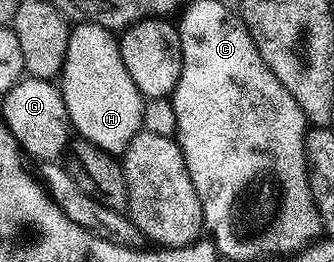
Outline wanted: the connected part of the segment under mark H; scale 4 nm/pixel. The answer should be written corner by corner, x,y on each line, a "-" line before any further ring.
79,23
69,35
63,71
57,84
63,91
72,130
100,153
122,155
143,129
144,96
137,91
121,59
118,36
100,25

